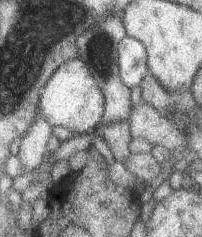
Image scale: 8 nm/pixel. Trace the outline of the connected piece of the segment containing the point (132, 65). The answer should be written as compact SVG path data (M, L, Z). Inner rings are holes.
M124 36L117 44L115 66L119 82L135 92L140 80L148 74L142 44L134 38Z

